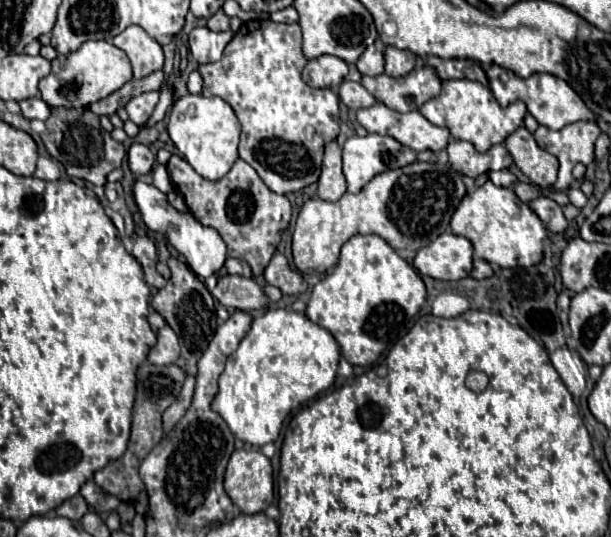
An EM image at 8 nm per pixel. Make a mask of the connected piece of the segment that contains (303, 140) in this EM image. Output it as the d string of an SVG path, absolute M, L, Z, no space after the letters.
M255 19L241 25L235 37L227 43L227 49L219 61L199 67L203 77L203 95L217 95L227 101L241 123L239 157L257 171L271 191L281 195L299 191L319 179L323 147L339 135L339 97L329 87L313 89L305 85L301 79L305 65L307 59L301 53L301 29L297 23Z

